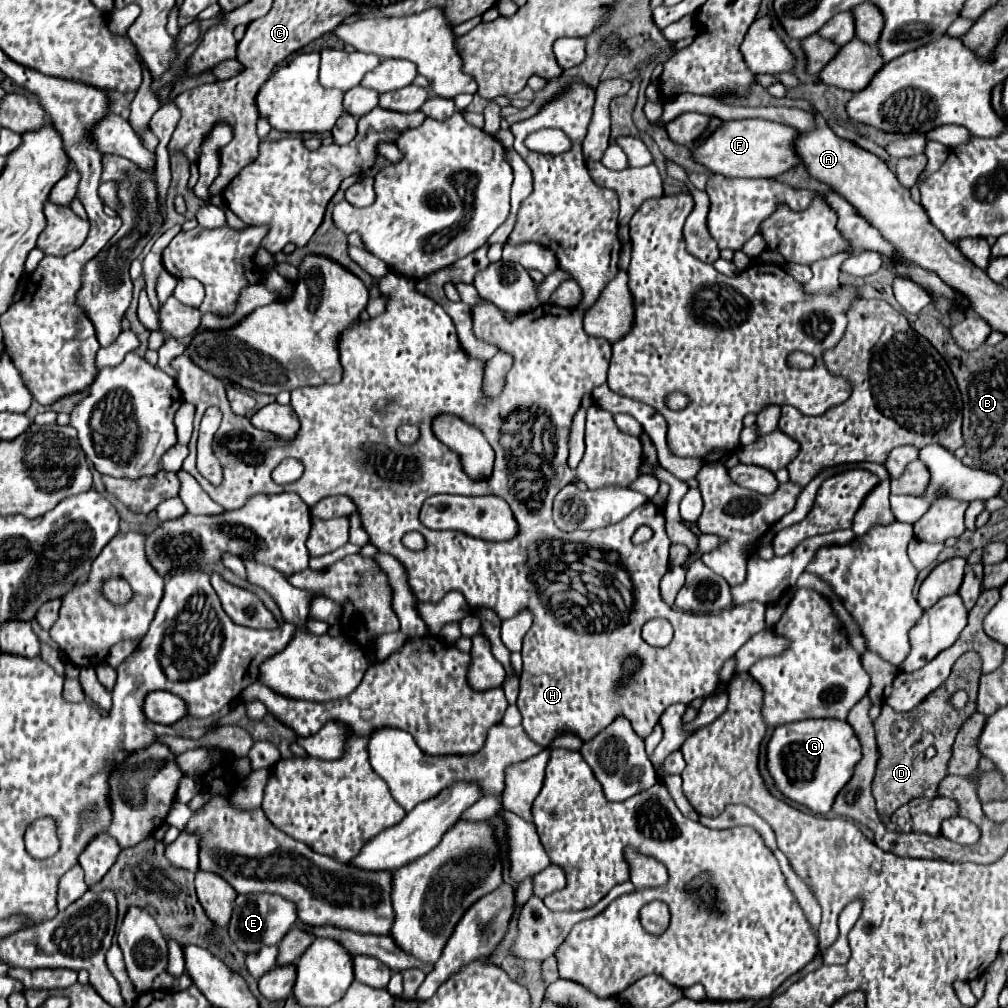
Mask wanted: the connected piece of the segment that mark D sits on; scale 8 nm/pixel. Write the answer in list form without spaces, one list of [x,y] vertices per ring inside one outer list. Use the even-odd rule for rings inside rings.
[[[970,651],[970,653],[964,653],[962,659],[958,659],[952,675],[944,681],[944,685],[932,691],[918,705],[922,707],[922,715],[896,713],[888,709],[888,705],[882,707],[878,719],[874,719],[880,759],[876,763],[876,775],[872,779],[872,795],[876,799],[876,809],[880,815],[892,817],[898,807],[906,805],[914,797],[936,797],[936,787],[946,777],[946,763],[950,757],[952,741],[960,725],[976,711],[978,679],[980,679],[980,657],[978,653]],[[960,665],[964,665],[964,673]],[[956,689],[964,689],[968,693],[968,703],[962,709],[952,709],[948,705],[948,699]],[[928,745],[936,747],[936,755],[932,759],[924,757],[924,749]]]

